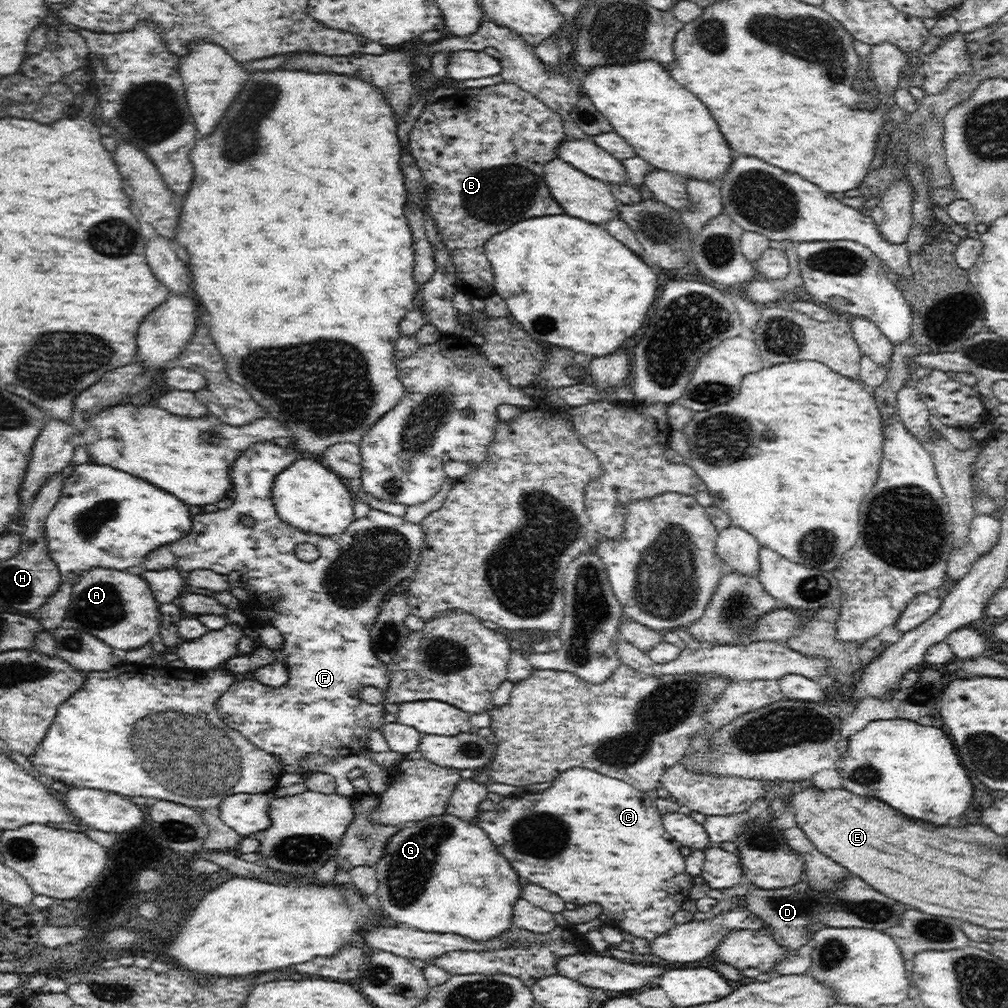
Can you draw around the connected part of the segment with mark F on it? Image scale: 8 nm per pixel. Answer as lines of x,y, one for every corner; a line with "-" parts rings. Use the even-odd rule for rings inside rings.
272,441
251,444
246,448
246,454
238,457
230,468
234,490
240,490
234,504
228,510
192,516
192,530
188,536
182,536
170,544
169,549
176,555
175,566
183,573
202,568
224,574
238,570
239,580
251,595
249,601
242,602
247,626
259,628
270,624
282,633
284,644
281,653
285,655
284,663
290,674
288,682
280,688
262,687
256,679
233,682
217,700
216,711
227,726
244,735
255,747
278,755
284,772
303,774
305,770
299,762
308,755
320,753
331,759
364,754
369,750
366,743
370,732
382,730
386,723
385,702
368,704
359,698
359,690
363,686
382,688
385,692
390,682
388,665
377,658
372,650
370,628
376,622
384,596
389,596
392,588
414,576
421,559
423,530
422,524
414,524
403,517
375,509
370,509
366,518
354,520
338,536
308,535
300,528
280,522
272,502
272,488
276,476
289,468
298,457
294,445
282,448
-
244,514
254,518
256,524
252,528
242,524
-
300,542
314,544
319,550
319,557
312,562
298,560
294,548

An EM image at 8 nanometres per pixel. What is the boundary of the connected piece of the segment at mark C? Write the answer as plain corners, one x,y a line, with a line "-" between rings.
584,767
570,768
568,772
559,774
552,781
552,786
543,792
522,792
520,794
506,796
494,805
493,810
479,811
474,822
488,833
488,837
490,837
498,852
502,853
506,857
506,860
510,861
510,865
512,865
512,868
514,868
520,877
522,876
529,883
540,885
542,888
550,890
550,892
556,892
566,902
574,902
578,906
590,904
590,902
598,902
602,906
602,912
606,914
609,924
621,929
625,934
629,933
637,938
646,938
647,941
652,942
658,939
658,936
664,935
671,928
674,928
674,914
678,910
682,910
683,902
690,899
690,889
695,883
693,876
688,874
686,870
686,857
680,853
681,844
674,840
671,834
666,832
665,826
662,826
662,814
658,810
658,807
656,807
655,799
651,799
644,793
626,781
611,776
604,776
601,772
594,771
594,769

